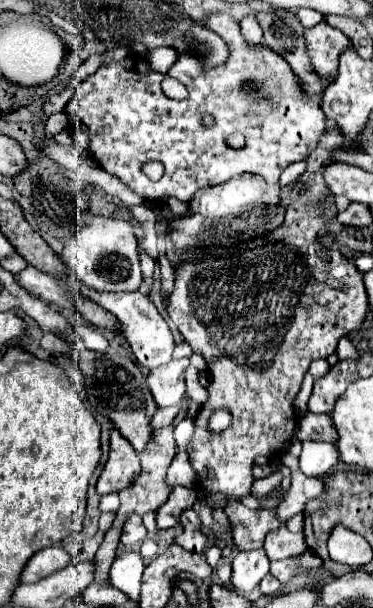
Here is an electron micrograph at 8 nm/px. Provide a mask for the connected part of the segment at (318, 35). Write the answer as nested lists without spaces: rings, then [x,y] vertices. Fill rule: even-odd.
[[[320,22],[314,28],[306,30],[306,42],[310,48],[310,60],[314,70],[322,78],[332,78],[338,72],[338,52],[350,48],[350,40],[336,28]]]

